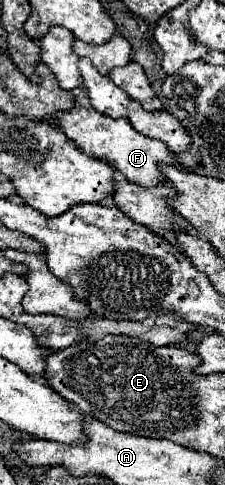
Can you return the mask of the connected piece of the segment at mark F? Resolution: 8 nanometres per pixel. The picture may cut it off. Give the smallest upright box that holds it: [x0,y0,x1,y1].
[58,92,186,186]

